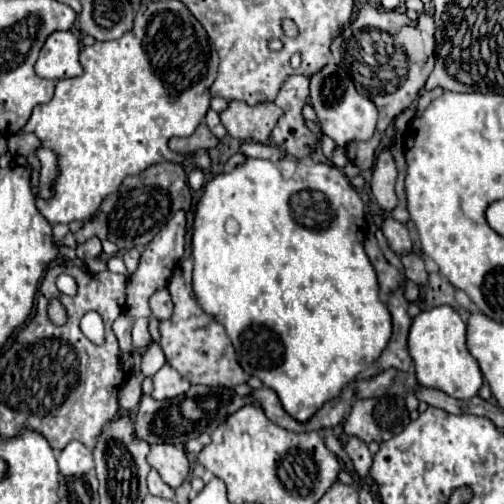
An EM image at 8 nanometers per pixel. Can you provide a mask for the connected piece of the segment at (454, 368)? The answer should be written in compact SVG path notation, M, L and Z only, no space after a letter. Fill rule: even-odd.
M450 306L430 308L414 318L408 336L408 350L414 360L416 380L420 386L442 390L458 400L468 400L478 394L484 380L476 358L466 348L464 336L466 324L462 322L460 314Z

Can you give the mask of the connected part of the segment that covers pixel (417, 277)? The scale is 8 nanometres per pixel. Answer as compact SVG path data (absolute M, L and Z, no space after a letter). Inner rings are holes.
M410 252L410 254L404 254L402 256L402 264L404 264L404 274L408 280L416 282L416 284L426 284L428 282L428 274L426 274L426 268L424 268L424 260L422 256Z

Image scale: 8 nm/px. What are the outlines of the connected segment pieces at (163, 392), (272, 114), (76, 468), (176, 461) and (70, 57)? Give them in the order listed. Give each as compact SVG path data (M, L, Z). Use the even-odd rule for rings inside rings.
M164 364L154 376L154 390L152 390L152 398L156 400L168 400L168 398L176 398L180 394L184 394L184 390L188 390L190 382L170 364Z
M230 102L228 108L220 112L220 120L232 138L266 142L282 114L284 110L274 102L266 102L254 108L244 106L244 102Z
M70 442L58 456L58 466L64 476L68 474L86 474L94 468L92 450L88 450L82 442Z
M152 444L148 454L148 464L158 470L160 478L170 486L178 488L190 472L186 452L174 444Z
M70 30L52 32L40 50L34 70L38 76L48 80L80 76L84 70L78 62L78 54L80 40Z

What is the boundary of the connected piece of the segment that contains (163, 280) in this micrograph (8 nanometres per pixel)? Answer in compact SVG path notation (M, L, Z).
M176 212L168 224L164 226L164 230L160 230L152 242L144 248L140 262L138 262L138 270L128 276L128 288L126 288L126 306L128 306L128 314L134 318L134 328L132 328L132 340L138 352L146 352L148 344L150 344L150 332L148 332L148 316L150 316L150 306L148 306L148 298L164 288L172 276L174 266L178 264L178 260L184 254L184 240L186 240L186 214L184 212Z

